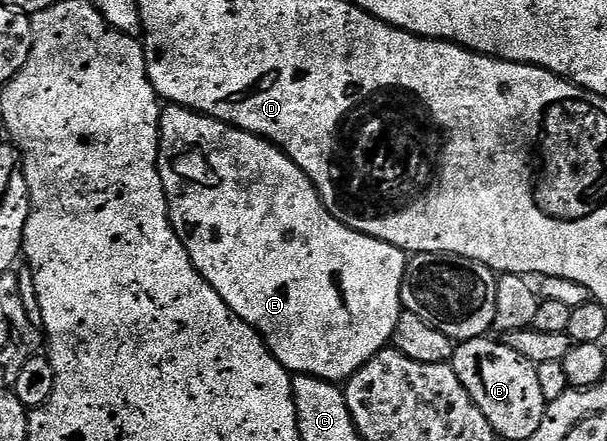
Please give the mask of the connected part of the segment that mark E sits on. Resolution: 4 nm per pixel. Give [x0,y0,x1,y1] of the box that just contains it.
[159,104,408,383]

